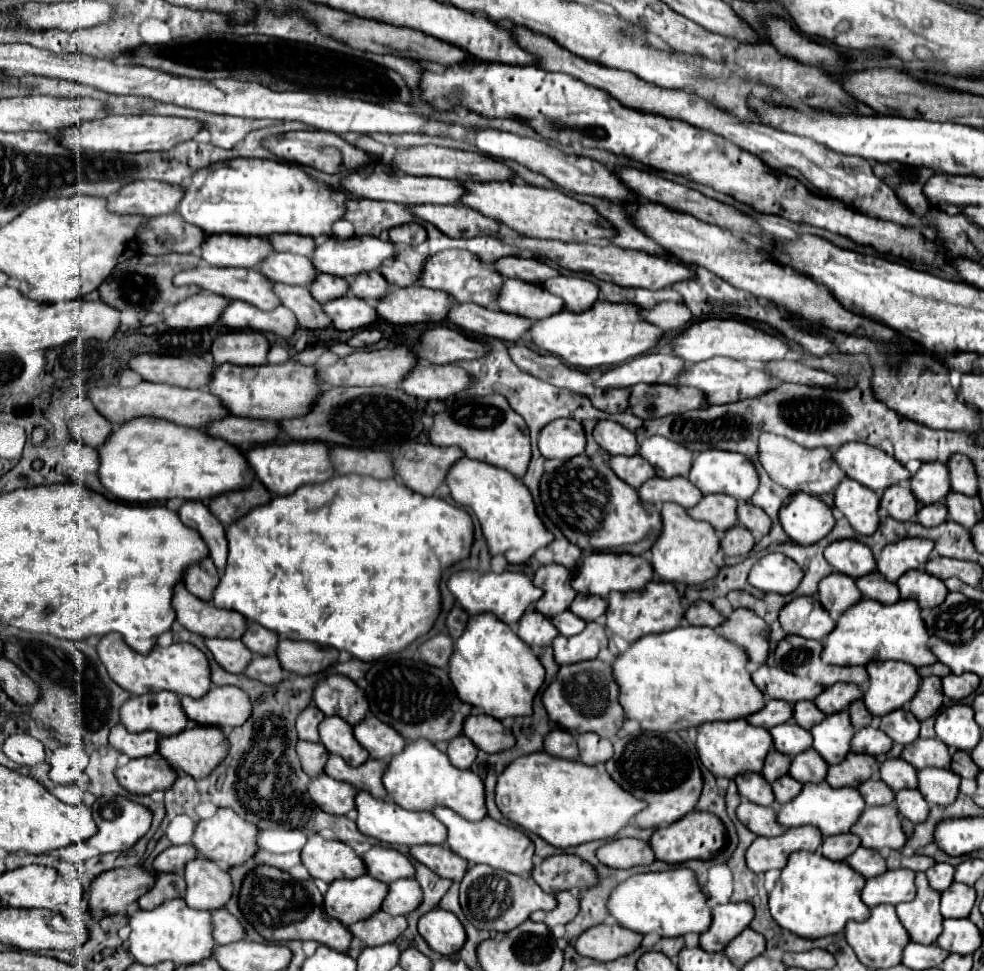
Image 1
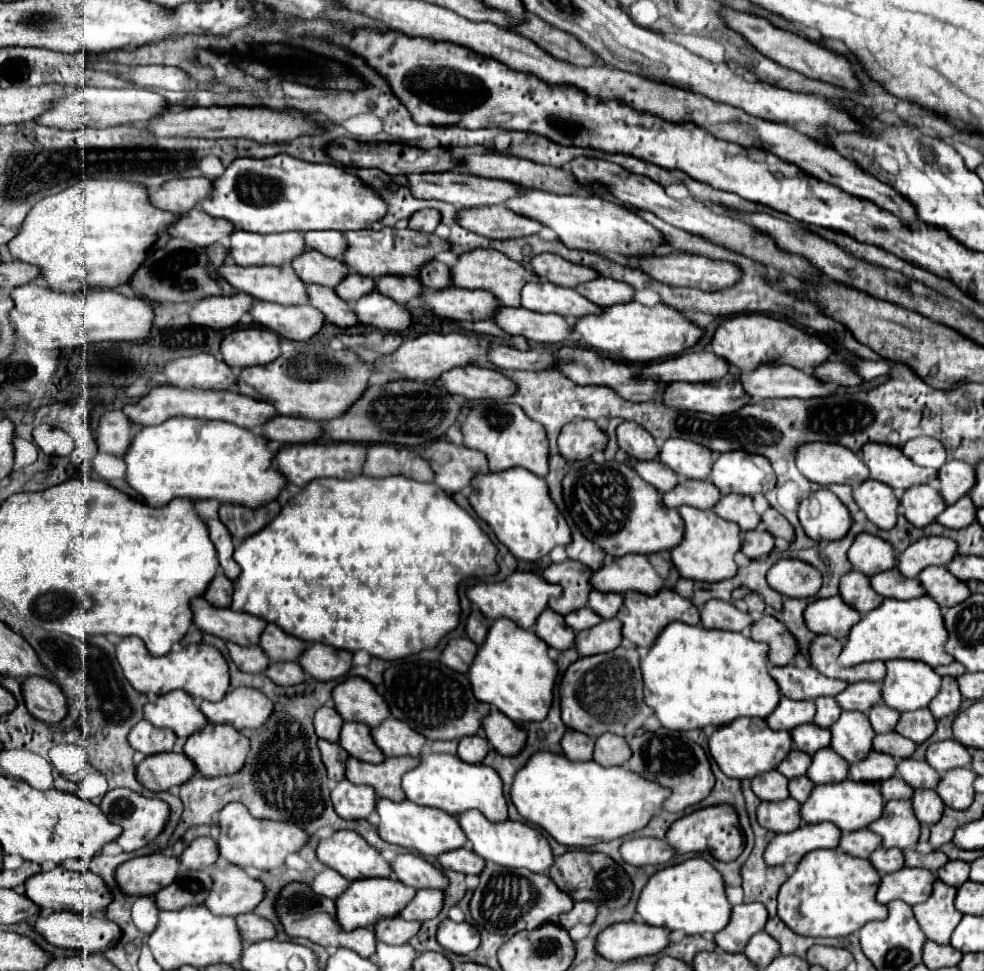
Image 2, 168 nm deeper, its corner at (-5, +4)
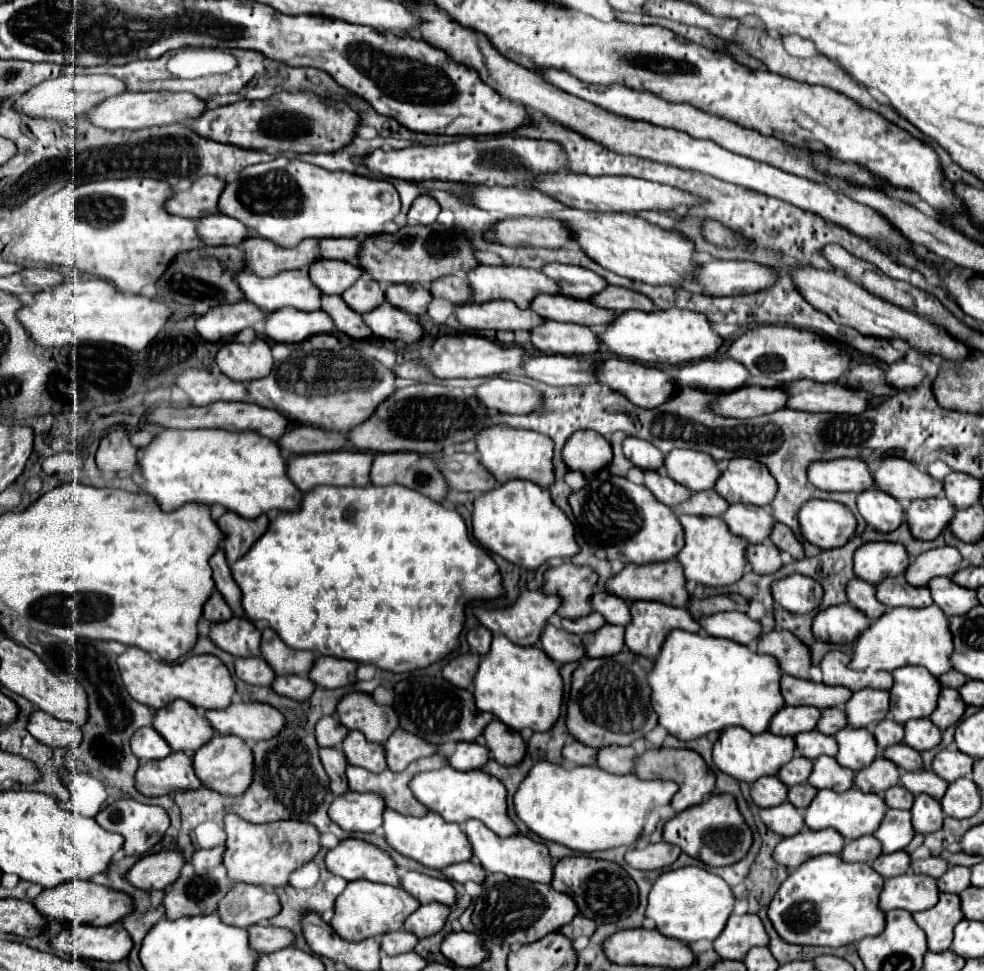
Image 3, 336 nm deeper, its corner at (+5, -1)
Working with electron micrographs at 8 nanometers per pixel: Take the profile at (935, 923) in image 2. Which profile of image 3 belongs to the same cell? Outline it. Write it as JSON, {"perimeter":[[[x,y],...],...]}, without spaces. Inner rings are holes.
{"perimeter":[[[939,895],[939,903],[927,911],[913,913],[917,925],[927,933],[929,951],[941,953],[951,947],[953,929],[965,917],[961,911],[959,895]]]}

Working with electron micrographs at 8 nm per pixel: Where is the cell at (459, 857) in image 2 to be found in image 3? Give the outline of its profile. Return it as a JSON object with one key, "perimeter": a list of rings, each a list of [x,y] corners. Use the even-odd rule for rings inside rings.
{"perimeter":[[[463,861],[463,863],[455,863],[449,865],[447,869],[443,869],[445,877],[449,881],[457,881],[457,883],[467,883],[467,881],[475,881],[475,883],[483,883],[487,873],[479,863],[473,861]]]}

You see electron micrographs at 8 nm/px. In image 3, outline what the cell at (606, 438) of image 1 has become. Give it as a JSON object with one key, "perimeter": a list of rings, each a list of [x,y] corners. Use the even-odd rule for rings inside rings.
{"perimeter":[[[627,437],[623,443],[623,453],[627,459],[631,459],[643,471],[663,469],[661,463],[665,461],[665,455],[657,447],[653,447],[649,441],[643,441],[637,437]]]}

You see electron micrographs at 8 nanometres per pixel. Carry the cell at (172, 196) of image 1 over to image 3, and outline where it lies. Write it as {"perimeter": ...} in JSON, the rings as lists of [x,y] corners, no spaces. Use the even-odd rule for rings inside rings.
{"perimeter":[[[203,175],[191,185],[189,191],[177,191],[175,197],[165,203],[165,209],[173,215],[201,219],[205,215],[217,213],[217,199],[223,189],[225,181],[213,175]]]}

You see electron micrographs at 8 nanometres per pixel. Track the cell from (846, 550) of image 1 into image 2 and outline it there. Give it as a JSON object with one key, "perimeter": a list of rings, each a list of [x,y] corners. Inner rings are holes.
{"perimeter":[[[857,534],[849,552],[847,560],[853,564],[855,570],[867,574],[869,578],[889,570],[895,566],[895,552],[893,546],[873,534]]]}

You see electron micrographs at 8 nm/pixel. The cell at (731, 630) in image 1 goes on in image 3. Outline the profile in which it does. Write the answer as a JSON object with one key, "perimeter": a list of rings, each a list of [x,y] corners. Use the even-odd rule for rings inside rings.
{"perimeter":[[[771,631],[761,635],[757,641],[759,653],[769,653],[781,663],[781,671],[799,679],[811,679],[811,653],[809,647],[803,645],[789,631]]]}

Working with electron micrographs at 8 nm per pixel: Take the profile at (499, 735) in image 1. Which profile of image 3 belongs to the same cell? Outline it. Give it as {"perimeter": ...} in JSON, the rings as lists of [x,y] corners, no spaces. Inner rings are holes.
{"perimeter":[[[499,719],[487,725],[483,737],[485,745],[491,749],[493,759],[501,765],[517,765],[525,757],[527,743],[523,741],[523,737],[517,731],[505,727],[505,723],[501,723]]]}

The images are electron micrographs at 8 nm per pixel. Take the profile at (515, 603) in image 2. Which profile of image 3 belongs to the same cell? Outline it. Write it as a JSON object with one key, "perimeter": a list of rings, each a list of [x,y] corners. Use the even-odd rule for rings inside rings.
{"perimeter":[[[521,591],[517,603],[509,609],[475,609],[477,619],[493,633],[493,635],[505,635],[509,641],[525,647],[533,647],[539,643],[539,637],[553,613],[557,613],[561,605],[559,595],[545,595],[541,591]]]}

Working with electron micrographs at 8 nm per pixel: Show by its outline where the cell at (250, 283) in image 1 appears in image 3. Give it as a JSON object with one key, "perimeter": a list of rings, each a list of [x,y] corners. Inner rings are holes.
{"perimeter":[[[295,269],[295,271],[283,271],[275,277],[257,277],[249,271],[239,273],[237,277],[239,287],[243,289],[247,301],[255,303],[257,307],[265,309],[265,311],[279,311],[283,307],[295,307],[301,311],[317,311],[321,309],[321,291],[319,287],[315,287],[307,275],[307,269]]]}

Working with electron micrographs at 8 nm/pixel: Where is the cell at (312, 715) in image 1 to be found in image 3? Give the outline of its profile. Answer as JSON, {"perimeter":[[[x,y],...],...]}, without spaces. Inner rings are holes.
{"perimeter":[[[323,717],[317,723],[315,733],[317,733],[319,747],[337,747],[339,743],[343,743],[343,739],[349,731],[335,717]]]}

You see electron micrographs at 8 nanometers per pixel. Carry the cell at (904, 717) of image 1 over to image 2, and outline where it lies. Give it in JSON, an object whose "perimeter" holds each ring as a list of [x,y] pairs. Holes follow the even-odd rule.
{"perimeter":[[[913,710],[899,716],[895,732],[913,740],[915,744],[921,744],[935,732],[935,726],[937,722],[929,710]]]}

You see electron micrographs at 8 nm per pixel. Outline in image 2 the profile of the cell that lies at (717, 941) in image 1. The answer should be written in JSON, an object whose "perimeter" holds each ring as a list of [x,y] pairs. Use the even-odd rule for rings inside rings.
{"perimeter":[[[761,902],[733,906],[729,924],[723,928],[723,932],[715,934],[715,944],[725,952],[743,952],[747,940],[755,932],[763,930],[765,922],[767,922],[767,910]]]}

